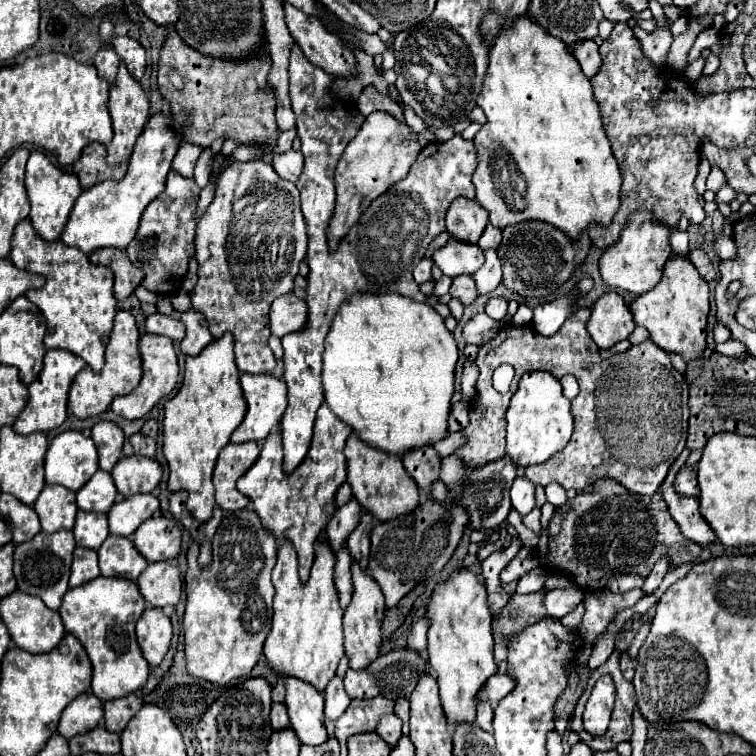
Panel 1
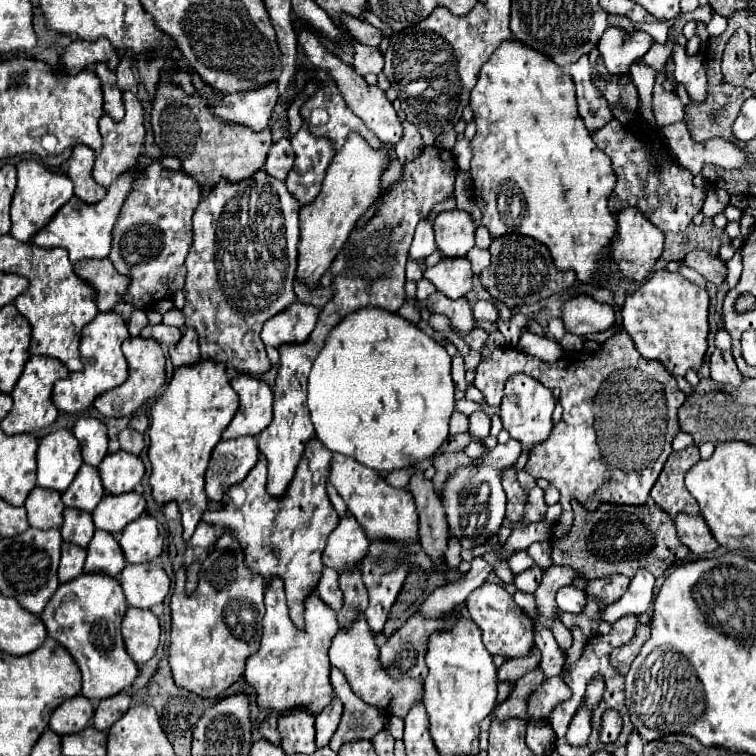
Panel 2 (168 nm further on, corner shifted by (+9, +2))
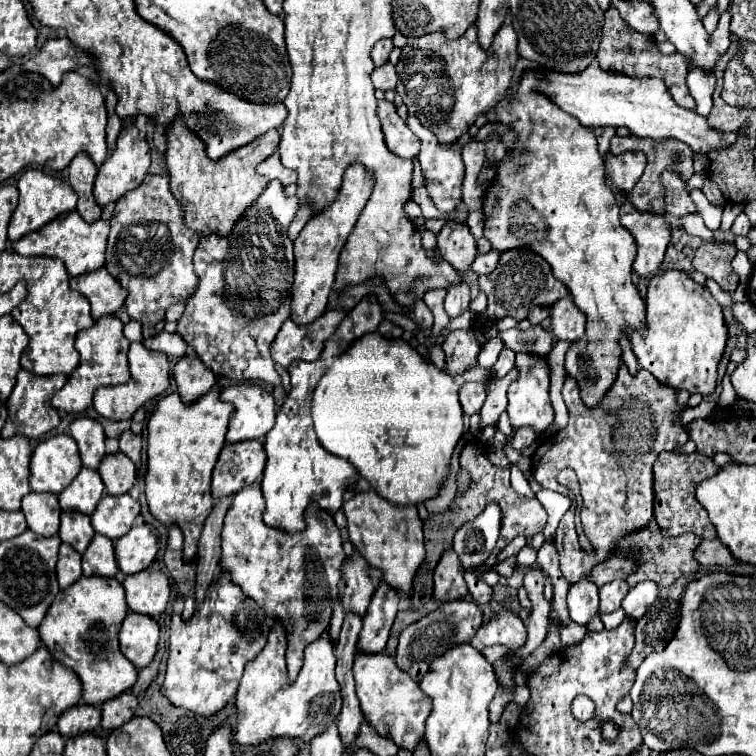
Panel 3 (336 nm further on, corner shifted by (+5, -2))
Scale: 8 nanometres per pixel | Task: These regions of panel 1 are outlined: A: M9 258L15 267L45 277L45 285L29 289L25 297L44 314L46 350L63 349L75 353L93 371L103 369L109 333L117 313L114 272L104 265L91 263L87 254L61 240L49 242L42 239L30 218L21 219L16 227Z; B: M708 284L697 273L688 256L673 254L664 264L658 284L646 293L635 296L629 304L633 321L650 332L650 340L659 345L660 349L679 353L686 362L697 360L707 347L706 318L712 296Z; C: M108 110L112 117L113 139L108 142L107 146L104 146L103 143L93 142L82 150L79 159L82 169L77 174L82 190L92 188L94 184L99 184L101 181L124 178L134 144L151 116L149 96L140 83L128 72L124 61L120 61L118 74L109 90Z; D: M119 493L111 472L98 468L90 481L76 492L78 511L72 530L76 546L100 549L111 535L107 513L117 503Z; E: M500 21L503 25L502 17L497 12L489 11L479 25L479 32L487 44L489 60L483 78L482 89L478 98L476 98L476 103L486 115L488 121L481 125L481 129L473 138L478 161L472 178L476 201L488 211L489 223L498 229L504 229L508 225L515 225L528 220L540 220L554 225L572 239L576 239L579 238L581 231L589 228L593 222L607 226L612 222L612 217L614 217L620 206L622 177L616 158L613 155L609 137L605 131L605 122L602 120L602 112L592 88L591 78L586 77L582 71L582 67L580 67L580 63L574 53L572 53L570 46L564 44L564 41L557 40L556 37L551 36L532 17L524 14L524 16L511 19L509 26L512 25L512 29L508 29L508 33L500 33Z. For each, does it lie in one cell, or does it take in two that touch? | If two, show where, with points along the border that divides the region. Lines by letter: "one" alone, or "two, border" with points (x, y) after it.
A: one
B: one
C: two, border (106, 146), (105, 160), (111, 165), (119, 163), (124, 159), (128, 160)
D: two, border (79, 510), (104, 512), (106, 514)
E: one

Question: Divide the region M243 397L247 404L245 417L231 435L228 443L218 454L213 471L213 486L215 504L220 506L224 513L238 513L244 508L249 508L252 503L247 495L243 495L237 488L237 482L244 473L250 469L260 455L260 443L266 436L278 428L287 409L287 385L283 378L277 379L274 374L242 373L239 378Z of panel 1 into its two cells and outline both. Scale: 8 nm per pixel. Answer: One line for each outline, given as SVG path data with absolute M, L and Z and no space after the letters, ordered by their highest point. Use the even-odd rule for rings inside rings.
M242 373L239 378L243 397L247 404L245 417L231 435L231 443L247 443L257 441L262 443L266 436L278 428L287 409L287 385L283 378L277 379L274 374Z
M247 441L247 443L234 444L229 442L218 454L213 471L213 486L215 494L215 504L220 506L224 513L238 513L244 508L249 508L252 503L247 495L243 495L237 488L237 482L244 473L250 469L260 455L260 443L257 441Z

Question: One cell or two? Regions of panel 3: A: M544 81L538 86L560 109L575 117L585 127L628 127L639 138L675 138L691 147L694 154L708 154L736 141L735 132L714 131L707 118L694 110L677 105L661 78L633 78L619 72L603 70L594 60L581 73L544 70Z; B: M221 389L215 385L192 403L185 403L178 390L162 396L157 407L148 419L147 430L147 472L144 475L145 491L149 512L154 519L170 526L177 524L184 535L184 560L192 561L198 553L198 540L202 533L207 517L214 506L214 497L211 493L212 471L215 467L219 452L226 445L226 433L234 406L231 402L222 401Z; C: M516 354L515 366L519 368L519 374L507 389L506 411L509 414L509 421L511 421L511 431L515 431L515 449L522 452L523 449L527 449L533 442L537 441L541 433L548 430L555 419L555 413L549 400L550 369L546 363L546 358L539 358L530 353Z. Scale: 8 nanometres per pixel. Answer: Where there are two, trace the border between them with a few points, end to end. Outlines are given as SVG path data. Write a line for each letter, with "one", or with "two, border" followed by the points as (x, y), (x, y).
A: one
B: one
C: two, border (515, 432), (523, 426), (528, 426), (537, 436)

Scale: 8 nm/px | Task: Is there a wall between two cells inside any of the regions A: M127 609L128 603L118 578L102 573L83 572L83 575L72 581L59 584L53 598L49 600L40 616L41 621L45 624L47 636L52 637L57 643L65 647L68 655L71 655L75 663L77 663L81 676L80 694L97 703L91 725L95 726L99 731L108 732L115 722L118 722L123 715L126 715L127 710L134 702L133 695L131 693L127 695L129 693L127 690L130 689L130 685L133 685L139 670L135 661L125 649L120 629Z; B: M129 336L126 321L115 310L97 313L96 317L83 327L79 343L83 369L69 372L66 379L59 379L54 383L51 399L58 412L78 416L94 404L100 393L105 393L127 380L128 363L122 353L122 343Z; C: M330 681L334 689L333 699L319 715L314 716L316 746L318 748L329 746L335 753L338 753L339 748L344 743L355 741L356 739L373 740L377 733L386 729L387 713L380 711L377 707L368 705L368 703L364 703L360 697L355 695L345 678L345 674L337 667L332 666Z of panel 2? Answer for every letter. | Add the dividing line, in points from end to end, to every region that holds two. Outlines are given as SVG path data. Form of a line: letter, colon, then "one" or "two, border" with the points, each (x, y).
A: two, border (126, 690), (120, 690), (97, 703)
B: one
C: two, border (334, 696), (342, 703), (343, 709), (341, 718), (328, 745)

